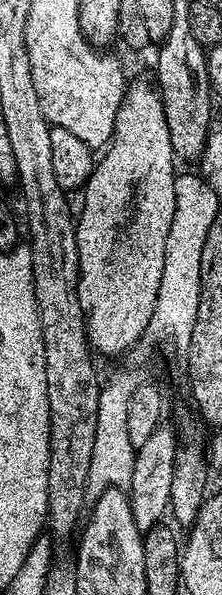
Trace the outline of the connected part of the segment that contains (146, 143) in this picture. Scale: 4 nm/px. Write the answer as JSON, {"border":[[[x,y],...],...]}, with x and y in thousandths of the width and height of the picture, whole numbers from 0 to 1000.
{"border":[[[635,129],[568,141],[563,165],[518,193],[509,230],[468,257],[473,266],[423,276],[419,292],[374,313],[383,333],[342,366],[356,415],[347,501],[374,516],[405,588],[509,600],[523,593],[577,595],[649,563],[662,543],[680,543],[698,503],[716,496],[716,469],[734,469],[752,388],[770,388],[770,368],[788,368],[797,291],[779,284],[788,259],[770,247],[770,220],[752,220],[725,158],[676,131],[667,136]]]}

